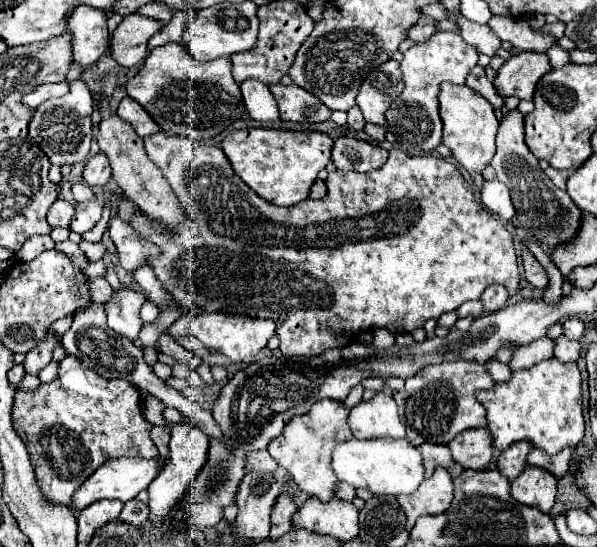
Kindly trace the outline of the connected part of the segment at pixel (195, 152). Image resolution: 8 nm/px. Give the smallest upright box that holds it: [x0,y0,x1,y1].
[130,132,520,358]

